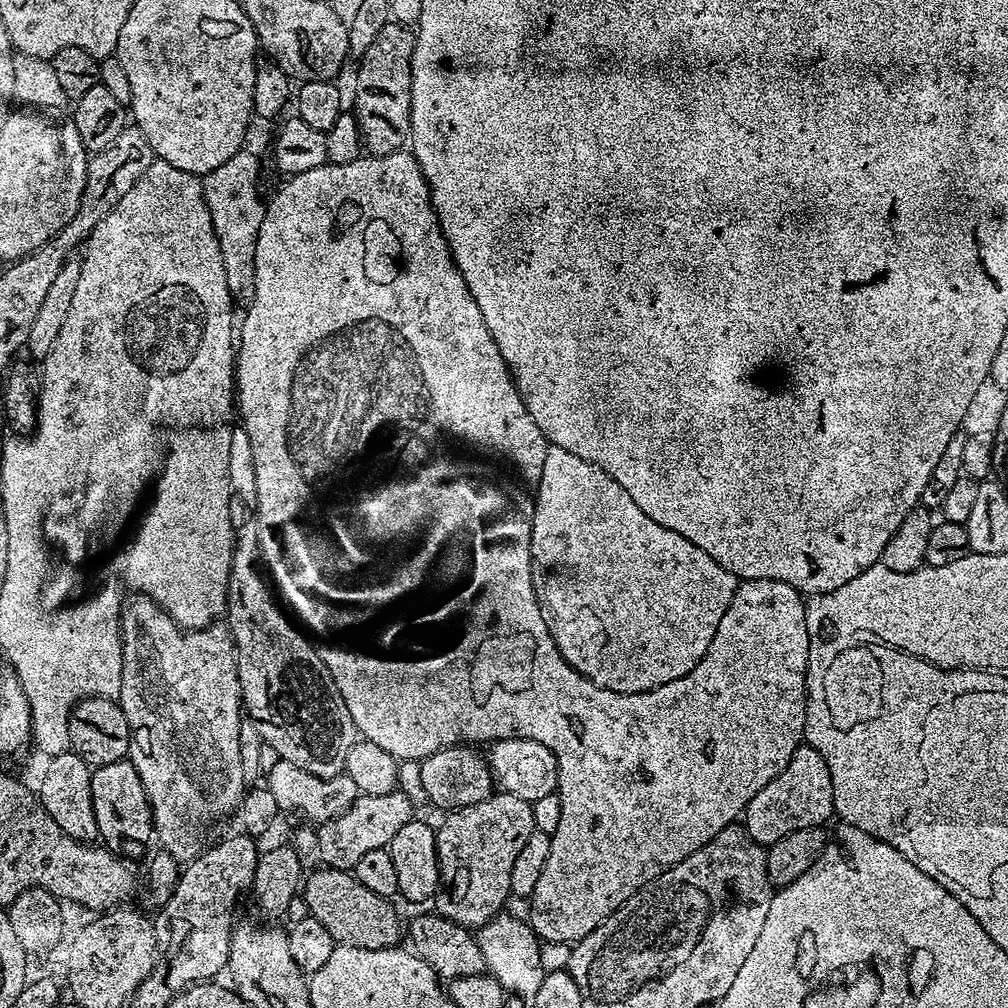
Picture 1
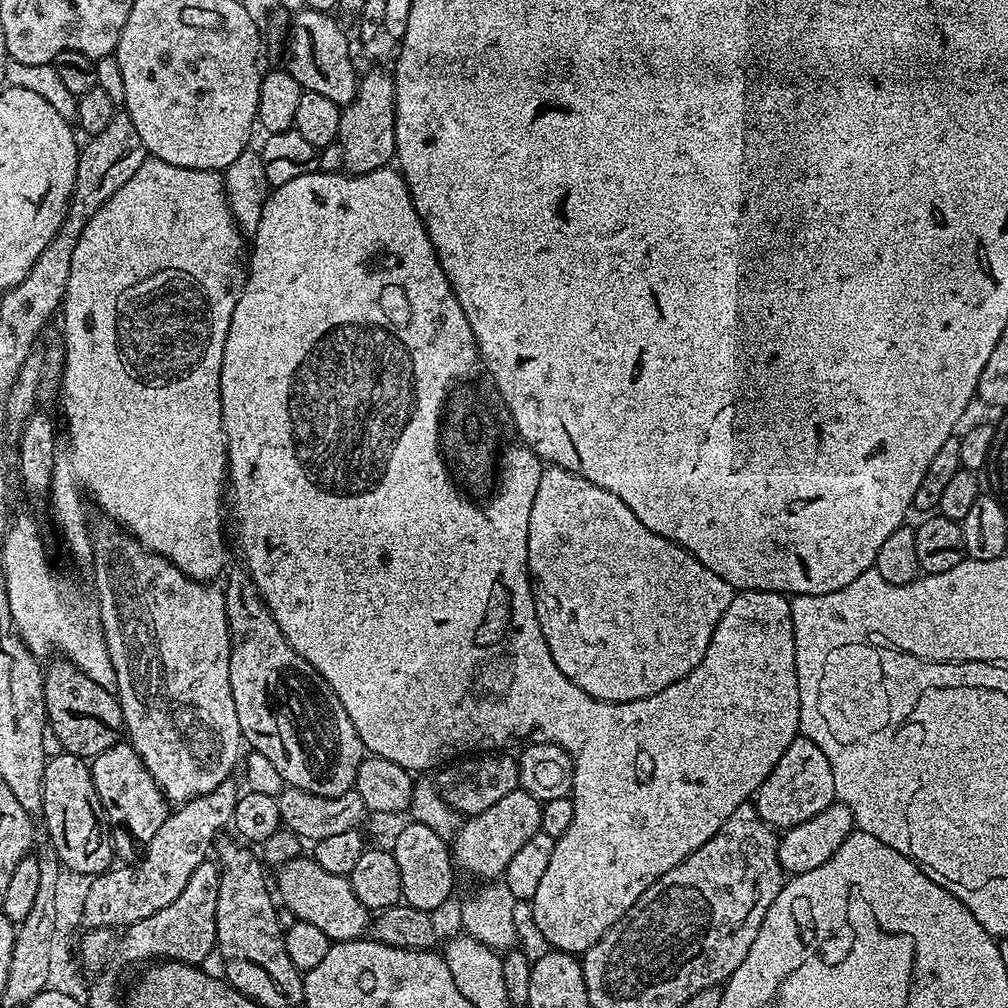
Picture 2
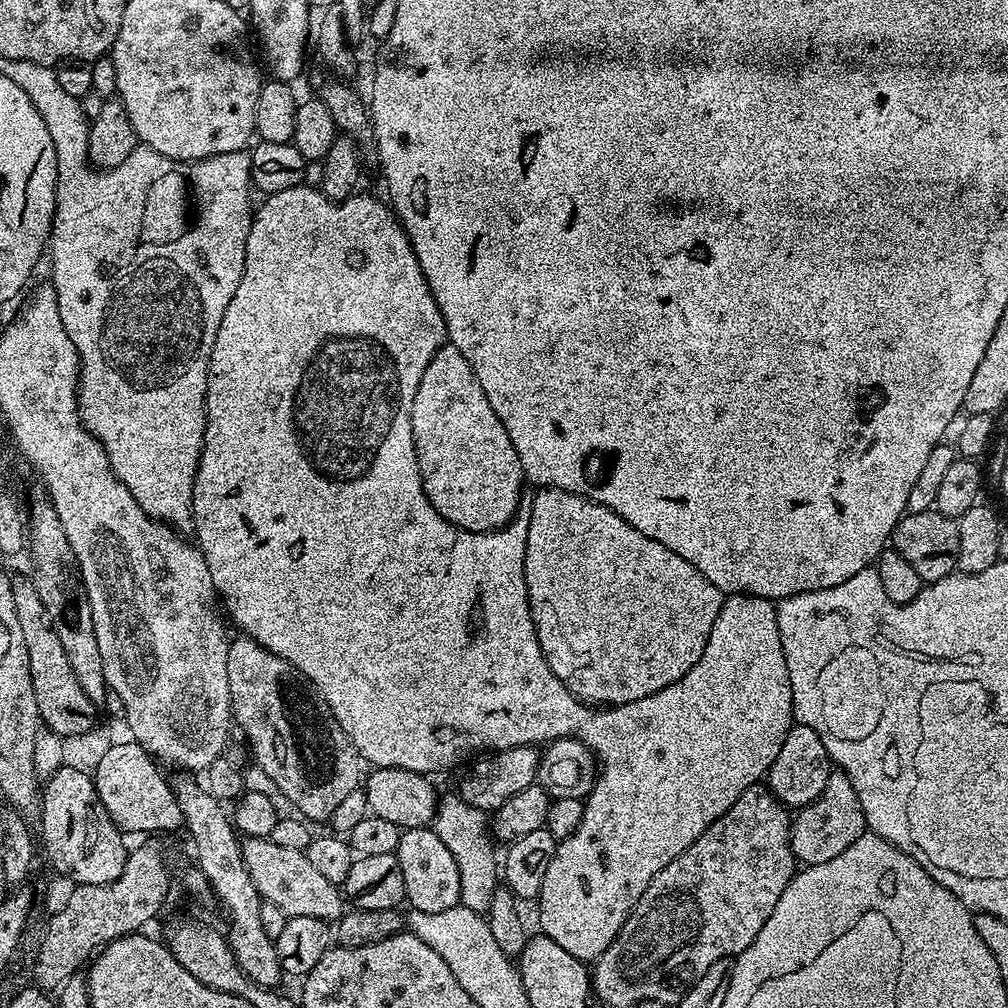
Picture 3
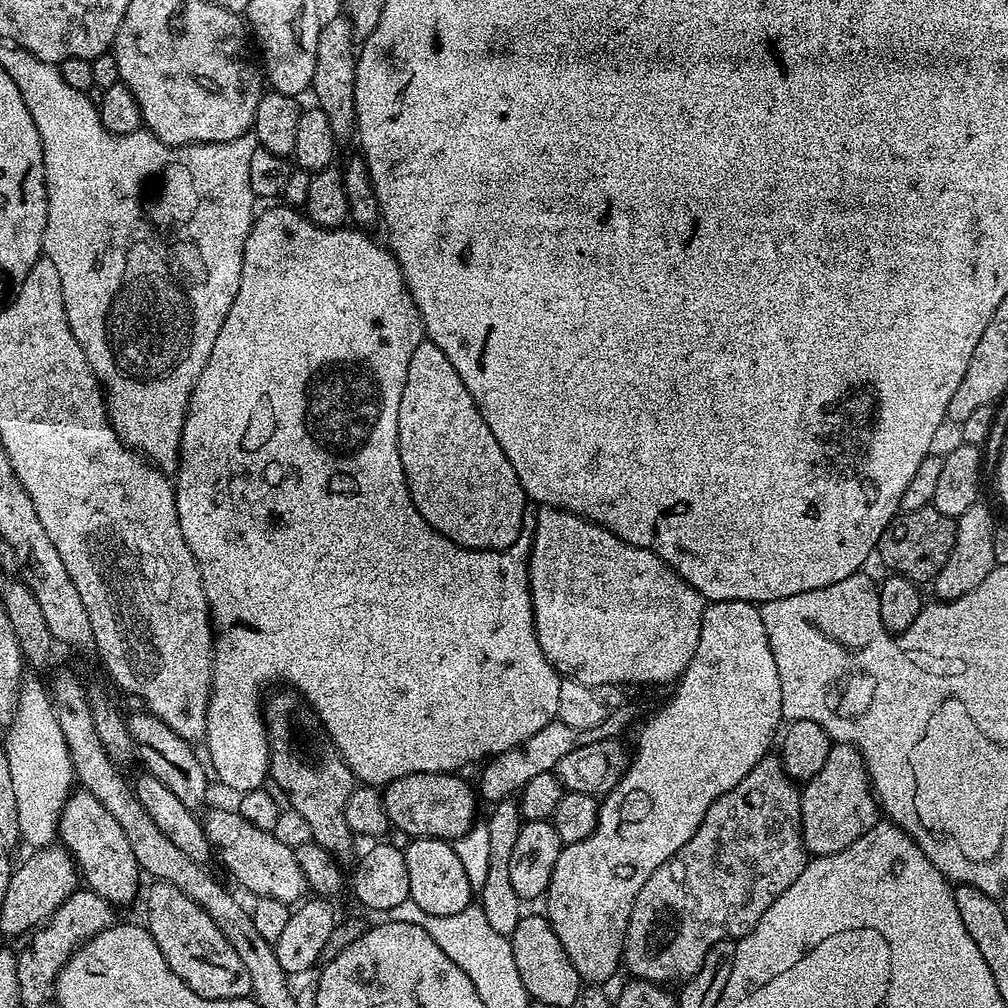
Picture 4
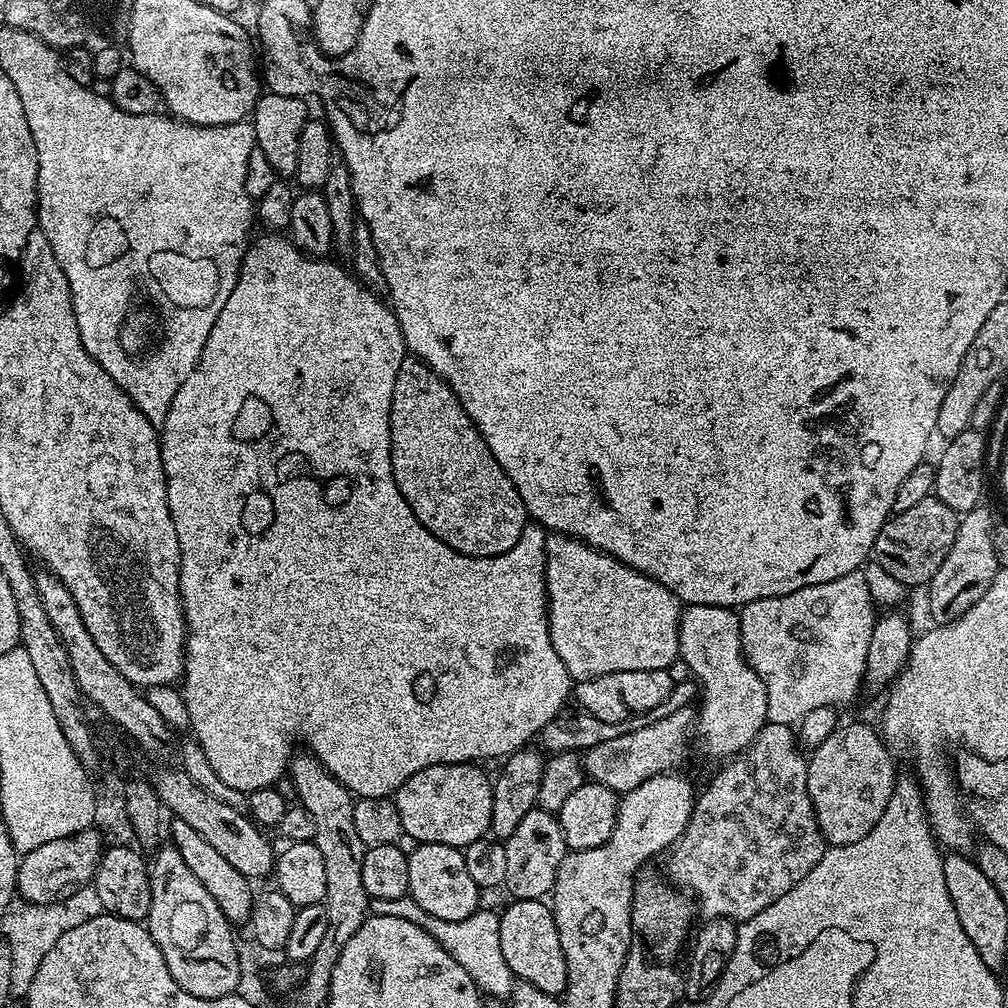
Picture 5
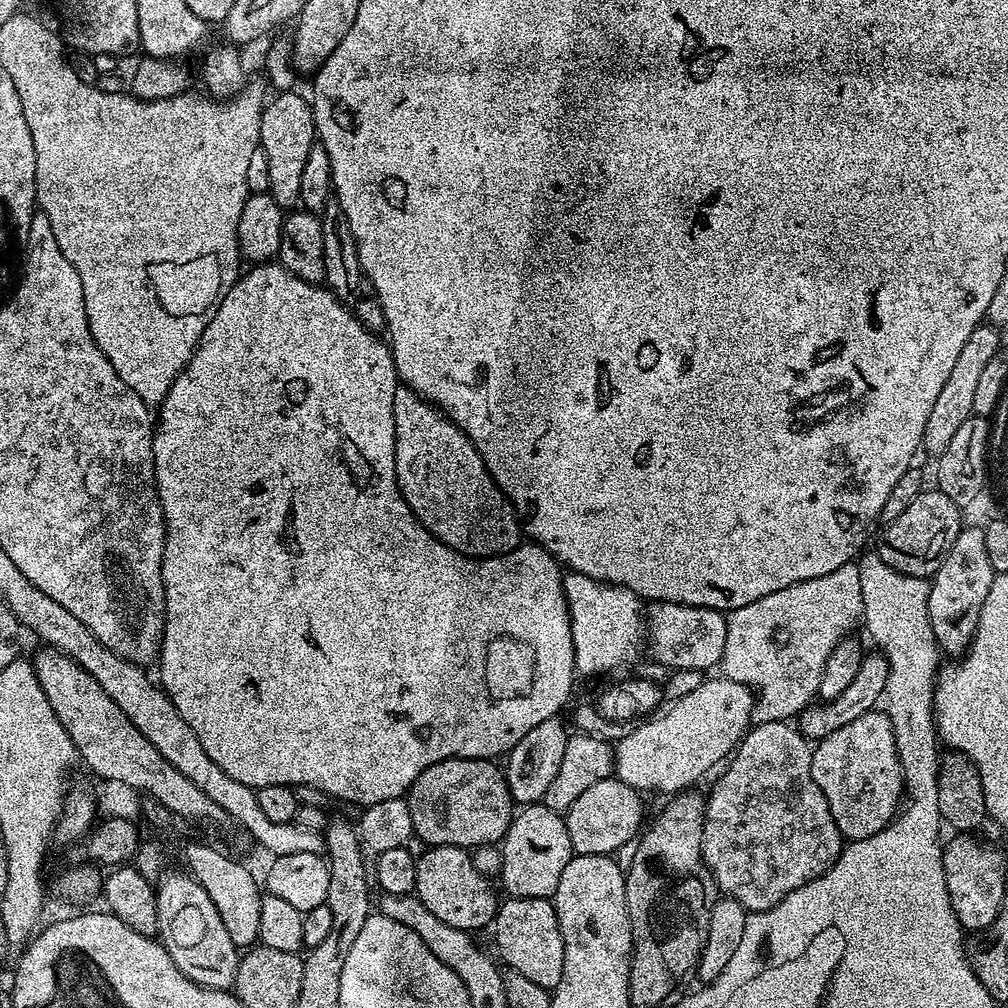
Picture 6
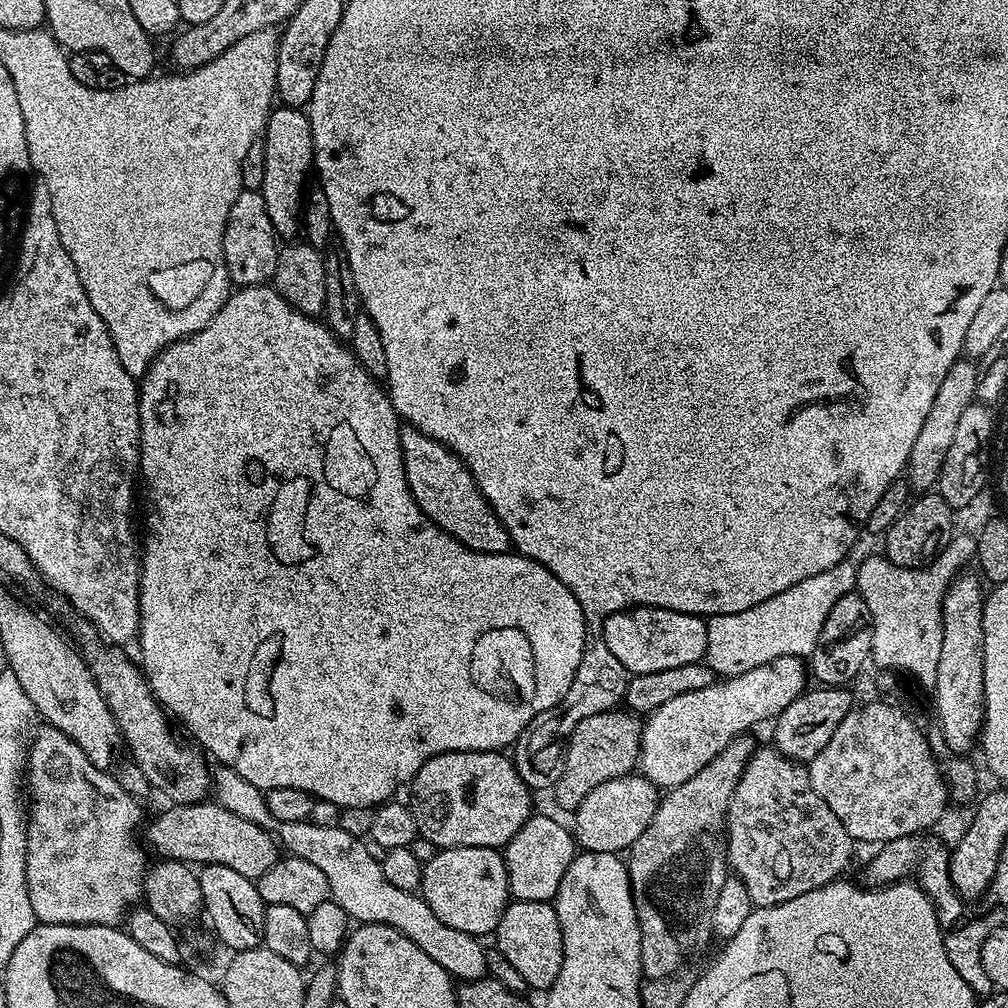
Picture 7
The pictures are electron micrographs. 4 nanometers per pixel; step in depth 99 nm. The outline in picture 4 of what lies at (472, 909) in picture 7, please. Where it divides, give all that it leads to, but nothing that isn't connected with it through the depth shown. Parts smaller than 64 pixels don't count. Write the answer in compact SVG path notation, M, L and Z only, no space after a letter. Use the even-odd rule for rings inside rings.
M432 836L412 838L404 848L406 871L410 873L410 894L412 899L426 910L427 914L450 915L466 910L474 900L470 878L466 878L466 866L458 858L455 847L449 841L435 840Z

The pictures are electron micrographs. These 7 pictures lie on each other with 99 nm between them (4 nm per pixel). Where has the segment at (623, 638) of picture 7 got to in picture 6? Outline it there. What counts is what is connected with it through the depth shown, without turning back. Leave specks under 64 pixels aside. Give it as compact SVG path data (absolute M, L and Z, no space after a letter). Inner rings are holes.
M656 602L646 612L646 648L651 656L670 670L697 668L708 670L708 658L718 650L718 624L725 613L716 608L686 606L674 602Z

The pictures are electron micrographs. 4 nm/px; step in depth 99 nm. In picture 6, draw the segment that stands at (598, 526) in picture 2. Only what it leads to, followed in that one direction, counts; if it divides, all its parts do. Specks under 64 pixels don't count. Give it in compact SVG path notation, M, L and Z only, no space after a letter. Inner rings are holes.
M569 571L564 593L570 616L574 662L581 677L612 672L628 664L646 644L646 608L640 597L618 584L605 584L581 572Z

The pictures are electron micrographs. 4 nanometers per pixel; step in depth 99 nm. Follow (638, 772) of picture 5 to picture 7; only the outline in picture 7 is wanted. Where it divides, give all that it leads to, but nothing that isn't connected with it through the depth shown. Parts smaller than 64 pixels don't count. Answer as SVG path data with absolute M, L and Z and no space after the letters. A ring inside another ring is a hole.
M783 656L762 666L754 666L754 670L746 670L746 674L716 678L710 686L705 686L702 690L693 690L672 698L665 705L654 709L643 721L639 771L651 784L655 784L657 789L676 788L686 782L686 778L694 778L694 774L698 774L698 770L702 770L702 766L706 766L706 762L717 756L735 736L747 733L763 720L771 721L779 716L782 710L786 710L786 706L790 706L790 702L794 702L794 698L803 694L809 680L805 661L801 657Z

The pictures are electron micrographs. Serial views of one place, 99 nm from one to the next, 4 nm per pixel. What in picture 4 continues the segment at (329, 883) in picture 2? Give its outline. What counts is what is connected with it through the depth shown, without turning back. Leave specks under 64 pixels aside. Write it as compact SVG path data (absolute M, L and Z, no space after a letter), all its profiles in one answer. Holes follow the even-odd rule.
M216 808L202 820L208 841L212 843L215 855L220 856L228 872L253 897L269 896L278 898L278 902L292 906L305 895L308 888L306 878L298 866L298 858L290 846L282 846L272 832L258 830L258 826L250 826L239 811L228 808Z

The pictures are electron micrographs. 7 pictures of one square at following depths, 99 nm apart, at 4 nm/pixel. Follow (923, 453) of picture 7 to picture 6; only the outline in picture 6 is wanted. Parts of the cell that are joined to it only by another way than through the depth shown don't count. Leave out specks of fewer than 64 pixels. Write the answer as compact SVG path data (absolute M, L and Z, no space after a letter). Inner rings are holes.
M981 326L966 338L966 346L958 354L954 366L950 369L950 378L946 378L946 383L942 386L942 391L938 394L938 399L934 402L934 407L930 409L930 418L926 418L926 430L924 431L923 451L929 452L932 458L938 458L950 446L958 426L966 422L966 418L973 415L974 389L978 386L978 377L986 367L986 362L994 358L996 353L1001 351L1000 336L995 327Z

